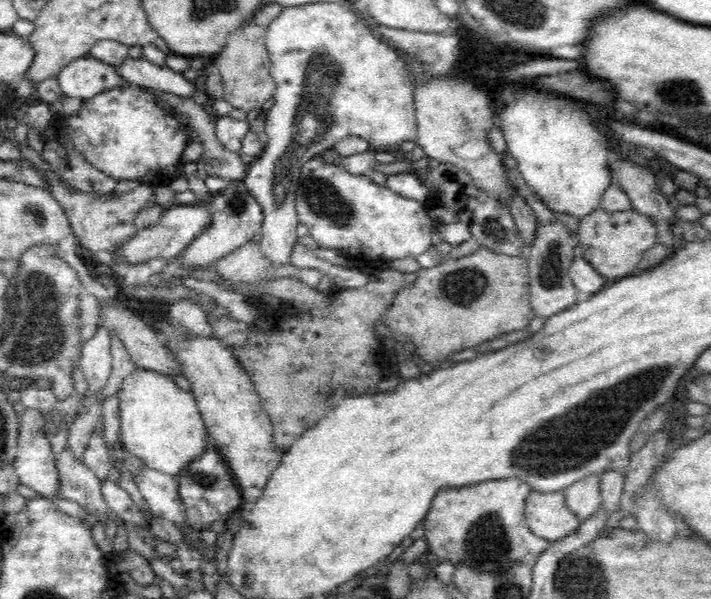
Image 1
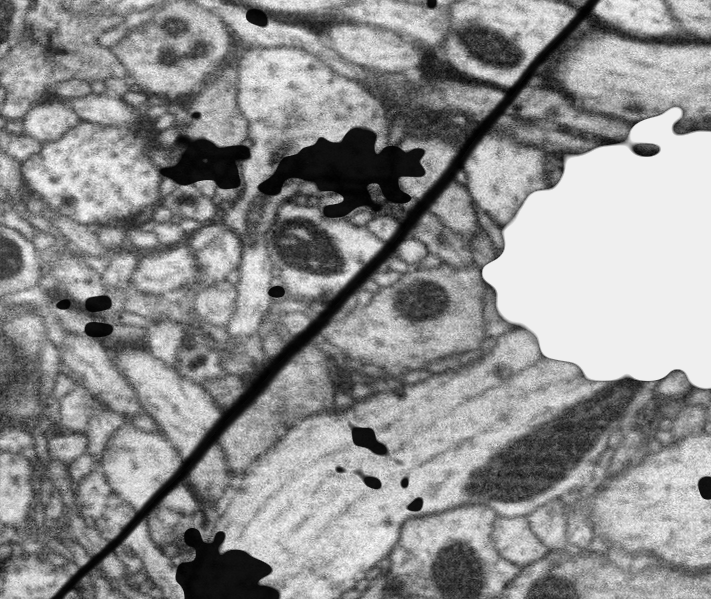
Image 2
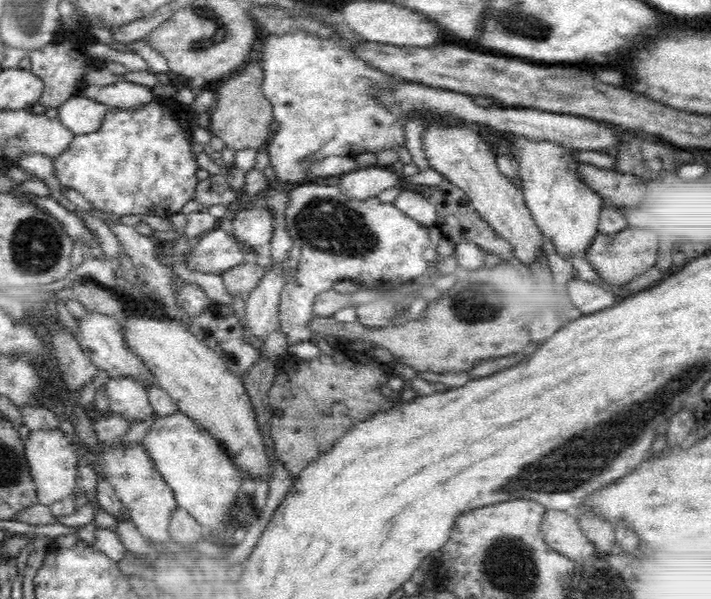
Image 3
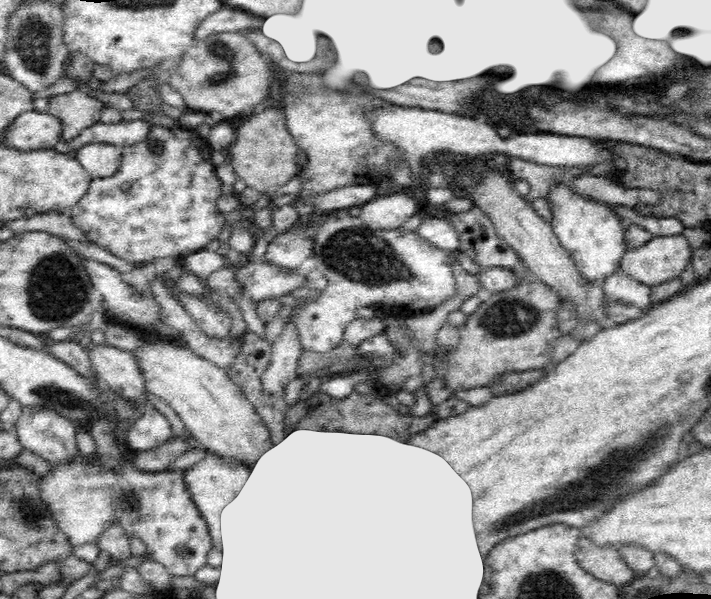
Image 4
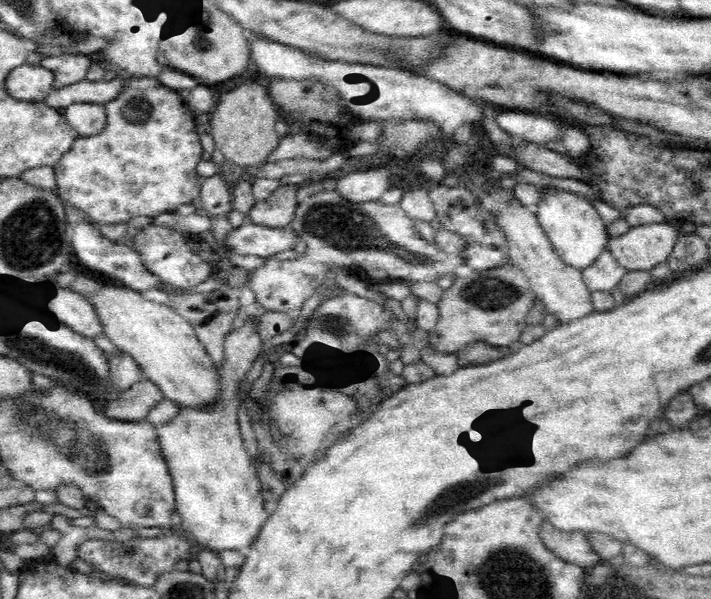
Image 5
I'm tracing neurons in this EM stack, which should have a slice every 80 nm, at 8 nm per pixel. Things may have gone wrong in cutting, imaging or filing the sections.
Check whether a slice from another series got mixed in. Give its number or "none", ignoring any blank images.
none

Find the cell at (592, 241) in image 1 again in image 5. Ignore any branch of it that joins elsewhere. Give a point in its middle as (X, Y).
(642, 248)

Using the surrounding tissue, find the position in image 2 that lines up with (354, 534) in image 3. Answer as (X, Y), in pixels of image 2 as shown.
(302, 537)

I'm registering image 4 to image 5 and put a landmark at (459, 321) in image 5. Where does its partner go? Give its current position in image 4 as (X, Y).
(488, 348)

